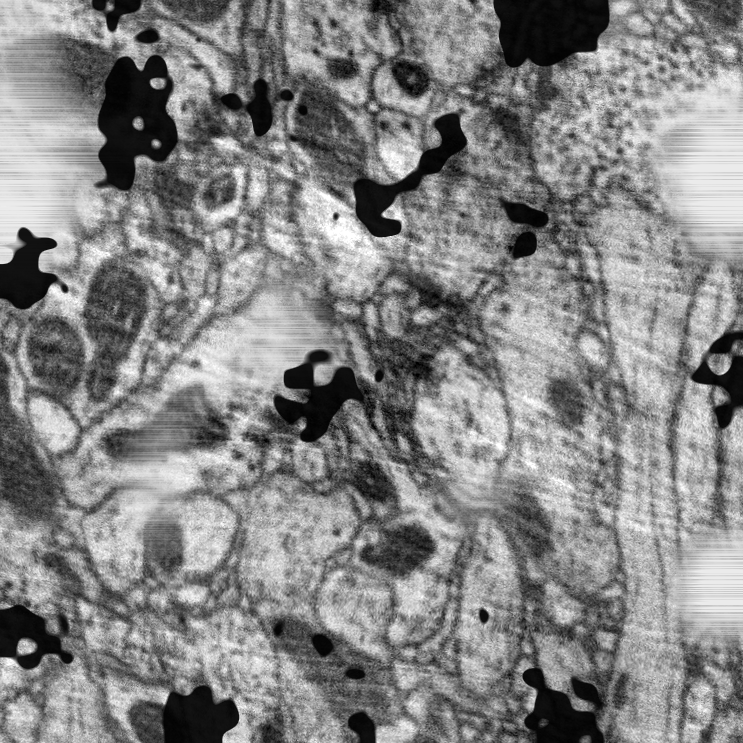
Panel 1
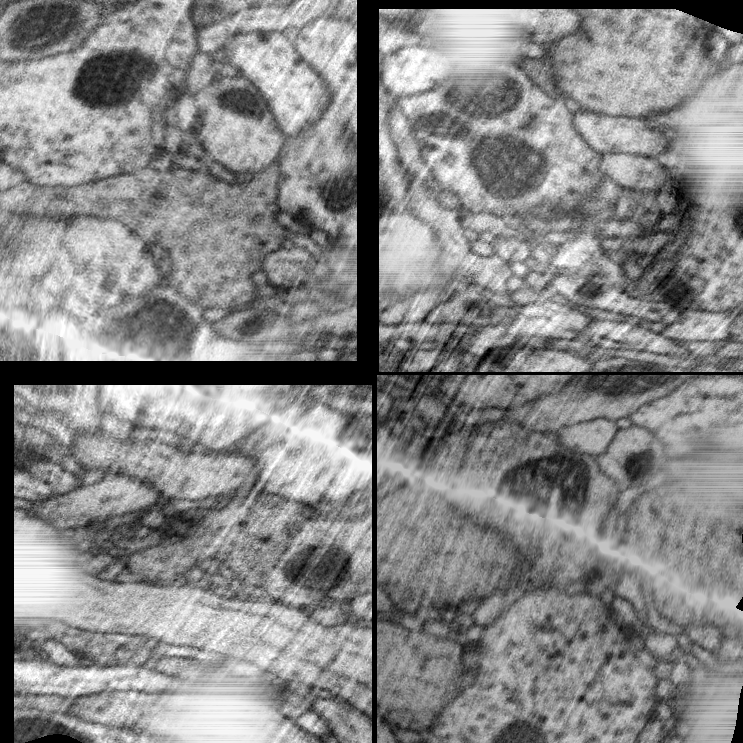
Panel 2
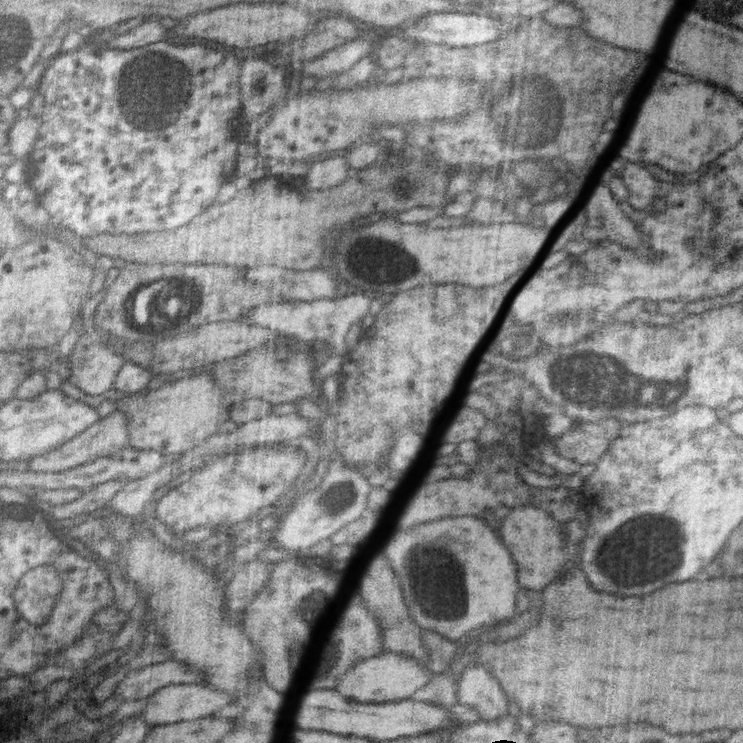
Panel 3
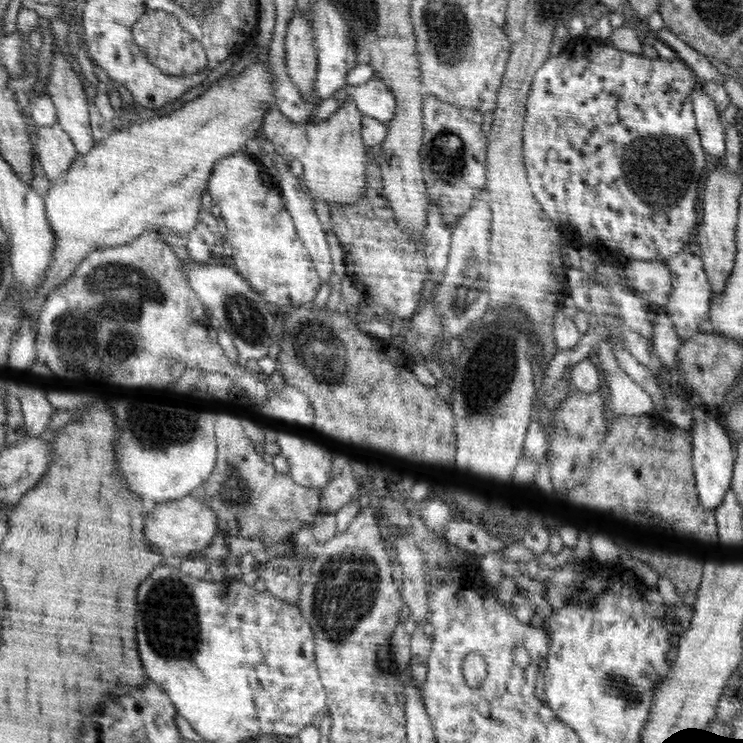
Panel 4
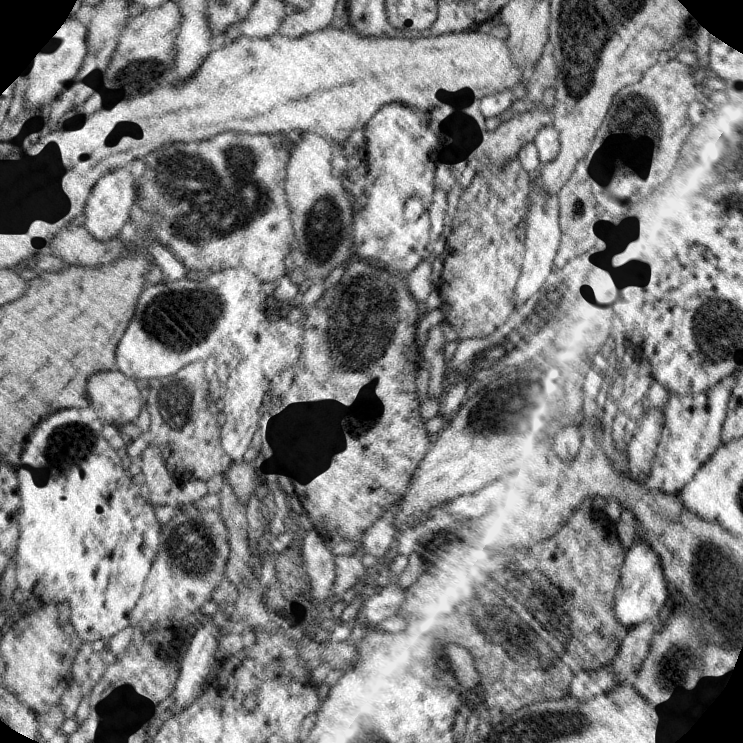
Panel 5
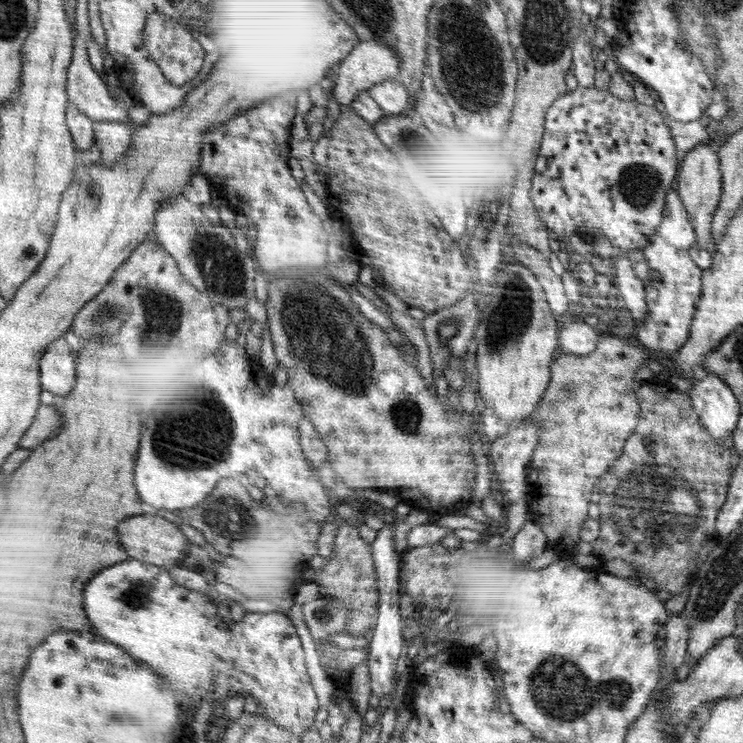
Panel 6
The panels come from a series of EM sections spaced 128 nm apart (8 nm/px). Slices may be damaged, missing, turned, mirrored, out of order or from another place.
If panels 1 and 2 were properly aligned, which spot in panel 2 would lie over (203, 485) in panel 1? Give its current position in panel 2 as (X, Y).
(290, 163)

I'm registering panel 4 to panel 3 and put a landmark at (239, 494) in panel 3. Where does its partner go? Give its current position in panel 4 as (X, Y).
(258, 241)

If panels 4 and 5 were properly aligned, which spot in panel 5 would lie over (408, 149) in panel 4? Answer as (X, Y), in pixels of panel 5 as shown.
(544, 200)

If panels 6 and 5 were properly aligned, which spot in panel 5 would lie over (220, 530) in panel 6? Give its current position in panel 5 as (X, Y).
(163, 409)

